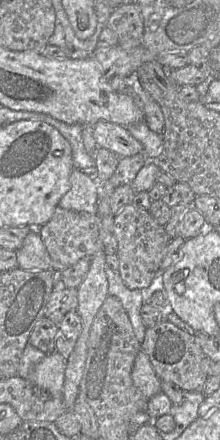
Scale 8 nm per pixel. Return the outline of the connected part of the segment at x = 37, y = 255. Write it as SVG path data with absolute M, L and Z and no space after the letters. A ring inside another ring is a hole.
M38 230L30 231L24 238L22 246L16 250L18 268L25 271L40 271L52 269L51 257L43 243Z

